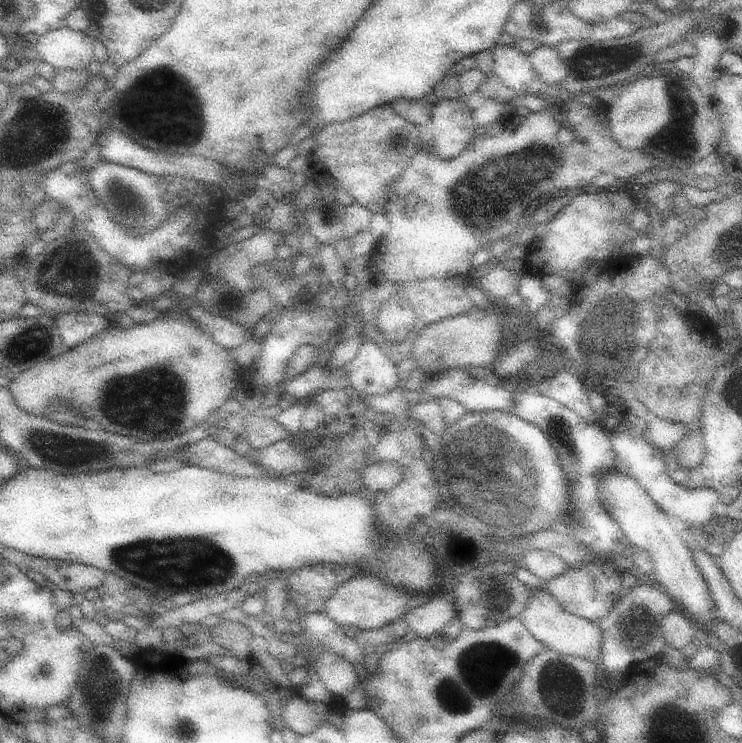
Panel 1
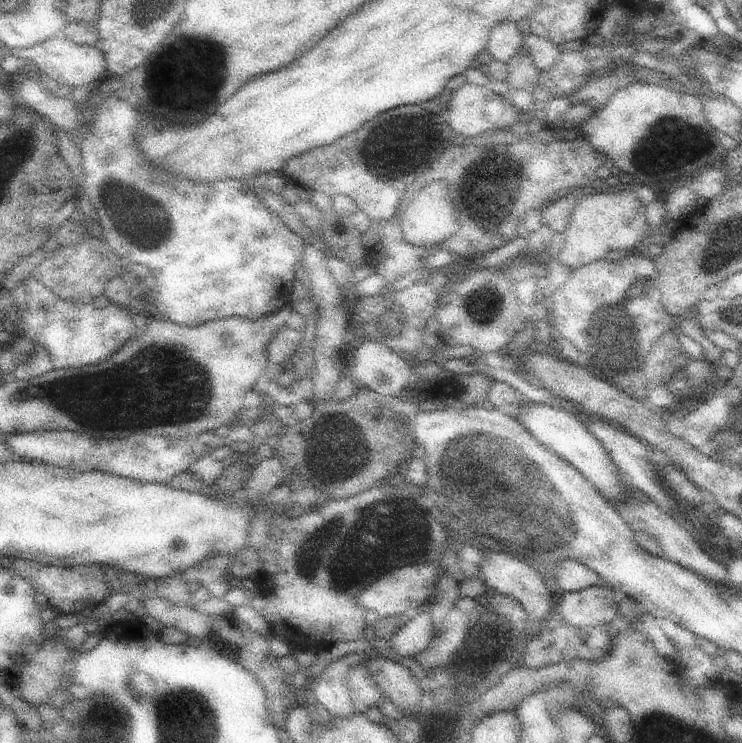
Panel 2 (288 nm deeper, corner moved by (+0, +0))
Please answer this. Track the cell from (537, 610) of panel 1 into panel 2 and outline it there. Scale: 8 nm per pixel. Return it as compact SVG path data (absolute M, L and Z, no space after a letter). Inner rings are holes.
M485 548L483 550L483 560L479 564L479 580L485 582L485 586L489 586L493 592L497 594L503 594L503 596L511 596L515 598L523 610L527 612L529 620L539 624L539 620L545 620L545 626L551 626L549 618L551 618L551 592L547 590L543 578L541 578L541 572L527 566L525 562L513 558L511 554L507 552L495 552L495 550L489 550Z

